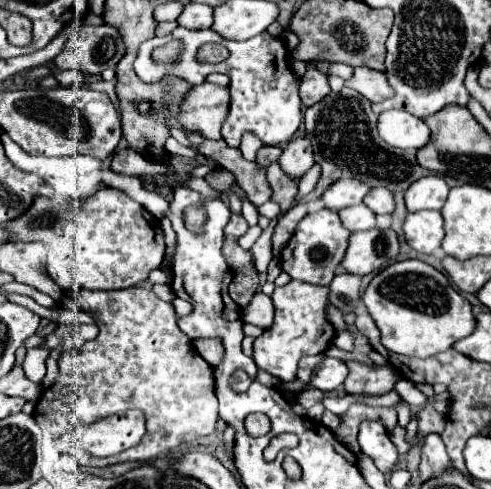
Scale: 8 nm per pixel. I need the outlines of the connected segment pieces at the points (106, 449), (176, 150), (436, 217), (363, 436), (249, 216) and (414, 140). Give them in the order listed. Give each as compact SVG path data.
M131 409L85 427L83 445L95 457L109 457L137 445L143 435L145 417L141 411Z
M167 137L165 139L165 151L173 153L173 155L179 155L179 157L185 157L185 159L195 159L197 157L197 153L191 147L181 145L175 137Z
M417 211L409 213L403 223L405 241L419 253L435 253L441 247L443 217L439 211Z
M365 421L363 431L359 433L361 451L375 461L381 473L391 473L399 461L397 447L391 443L389 433L377 421Z
M244 197L242 200L242 215L244 216L250 227L258 224L257 208Z
M383 111L377 119L377 129L383 141L399 149L419 149L429 141L429 127L407 111Z

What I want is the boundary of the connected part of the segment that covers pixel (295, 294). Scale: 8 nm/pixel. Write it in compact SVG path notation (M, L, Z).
M289 281L283 287L275 287L271 297L275 305L275 321L253 341L253 359L259 369L281 381L293 381L297 363L303 355L319 355L331 345L335 339L335 329L325 313L327 305L331 303L327 293L327 287L301 281Z

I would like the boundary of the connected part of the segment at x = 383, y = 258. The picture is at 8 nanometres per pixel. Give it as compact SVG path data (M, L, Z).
M391 229L357 231L349 237L349 247L341 261L341 267L345 273L361 277L391 265L397 253L399 241Z

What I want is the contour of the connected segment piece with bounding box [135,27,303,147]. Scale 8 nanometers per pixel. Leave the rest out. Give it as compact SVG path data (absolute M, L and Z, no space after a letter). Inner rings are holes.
M177 27L171 35L153 37L139 47L139 55L135 59L135 73L147 83L155 83L155 81L171 75L171 77L179 77L191 85L203 83L201 81L202 71L202 76L205 75L204 79L209 73L225 73L231 79L229 81L231 105L229 105L229 113L227 113L227 119L221 129L225 143L229 147L239 147L243 133L249 131L249 133L257 135L263 141L263 145L281 145L281 143L287 143L297 133L297 129L303 121L303 113L301 113L301 97L299 97L299 79L289 69L289 63L285 67L279 67L273 41L275 41L275 37L271 37L267 31L263 31L257 37L247 39L247 41L227 41L227 39L219 37L217 33L213 33L211 29L189 31L185 27ZM171 39L181 39L185 43L179 65L175 65L175 67L155 65L151 59L151 47L165 45ZM203 43L225 45L229 49L229 59L225 59L225 63L200 63L197 61L197 49ZM259 55L267 55L267 67L263 63L255 61L255 59L259 59Z

